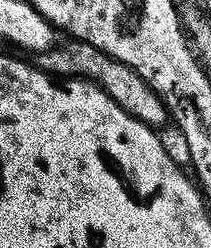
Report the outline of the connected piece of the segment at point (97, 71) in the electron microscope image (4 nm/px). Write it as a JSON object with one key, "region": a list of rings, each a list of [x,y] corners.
{"region":[[[70,41],[70,46],[58,45],[50,48],[40,55],[39,65],[42,70],[54,76],[68,76],[70,78],[83,78],[100,86],[101,89],[119,104],[131,116],[135,116],[140,122],[157,128],[161,121],[166,121],[167,111],[163,99],[141,78],[139,72],[132,69],[127,64],[112,58],[111,56],[97,50],[91,44]]]}

